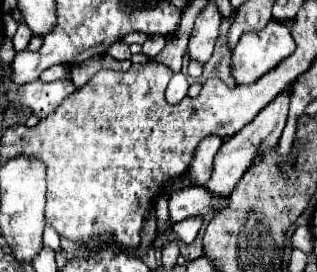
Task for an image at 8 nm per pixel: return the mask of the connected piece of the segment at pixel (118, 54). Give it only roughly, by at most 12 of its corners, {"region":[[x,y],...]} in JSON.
{"region":[[124,41],[110,45],[106,53],[122,61],[132,57]]}

